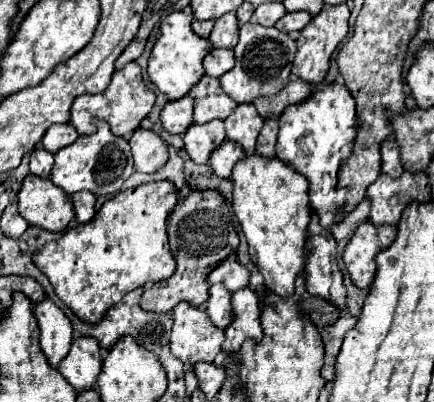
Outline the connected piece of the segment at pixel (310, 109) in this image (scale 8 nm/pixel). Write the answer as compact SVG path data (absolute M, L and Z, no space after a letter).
M330 84L324 90L308 96L302 104L288 106L280 116L280 134L276 144L276 156L290 164L298 174L310 182L310 206L318 214L322 228L332 228L344 220L342 208L346 206L346 192L338 190L338 170L352 154L354 136L358 130L356 104L346 86Z

